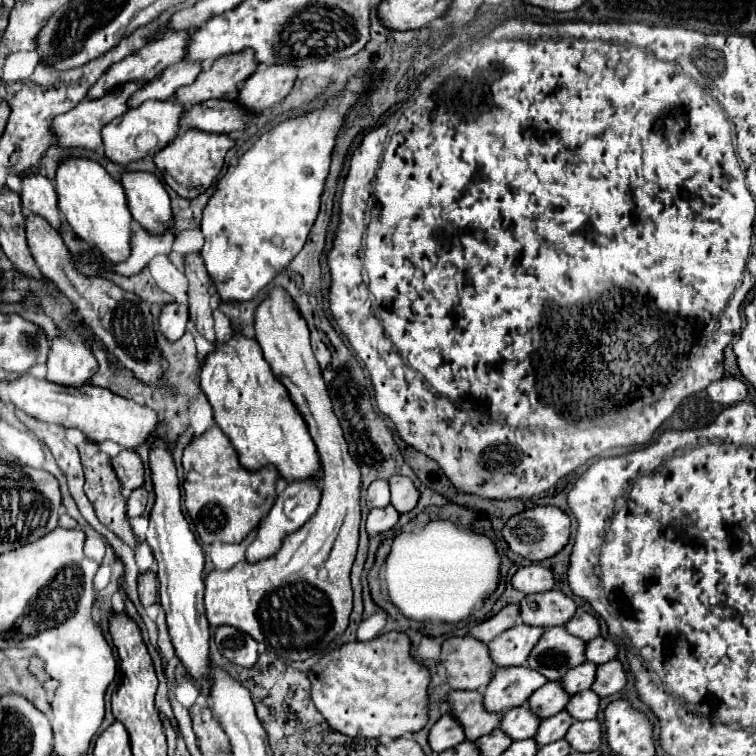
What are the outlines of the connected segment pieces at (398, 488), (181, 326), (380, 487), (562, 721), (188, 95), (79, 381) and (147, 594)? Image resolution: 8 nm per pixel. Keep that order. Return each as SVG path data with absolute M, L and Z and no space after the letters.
M392 476L390 492L392 492L392 506L398 512L410 512L412 508L416 508L420 500L420 492L416 490L414 482L408 476Z
M170 302L162 308L160 314L160 332L168 338L168 340L178 340L184 330L186 330L186 322L188 322L188 308L176 302Z
M376 480L368 488L368 506L370 508L384 508L390 504L388 500L388 480Z
M560 712L548 720L542 720L534 740L544 746L544 744L550 744L550 742L556 742L560 738L566 736L568 728L572 726L572 716L568 716L568 712Z
M250 50L222 56L208 70L190 84L176 90L176 100L184 106L200 104L206 100L234 100L238 96L238 84L242 84L256 70L256 62Z
M62 334L52 340L52 352L48 356L48 376L54 384L82 386L94 372L98 370L98 362L90 348L82 342L72 342L68 334Z
M156 570L140 572L140 576L138 576L138 592L140 592L140 600L142 600L144 606L156 602L156 596L158 596L158 578L156 578Z

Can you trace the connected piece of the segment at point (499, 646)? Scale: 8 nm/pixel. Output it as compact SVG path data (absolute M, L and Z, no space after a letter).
M518 622L510 630L502 632L496 640L492 640L488 648L498 666L524 666L528 662L532 646L538 644L542 634L544 628Z

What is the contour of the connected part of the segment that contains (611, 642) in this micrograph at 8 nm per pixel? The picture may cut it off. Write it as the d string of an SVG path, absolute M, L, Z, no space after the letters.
M598 636L596 640L590 640L586 644L586 660L604 664L608 660L614 660L618 656L618 642L614 638Z

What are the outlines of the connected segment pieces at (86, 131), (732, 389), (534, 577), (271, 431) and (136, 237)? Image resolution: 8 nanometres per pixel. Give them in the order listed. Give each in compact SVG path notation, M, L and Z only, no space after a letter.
M128 82L128 84L122 84L120 88L112 90L110 94L106 94L104 98L98 98L98 100L82 100L76 108L60 114L54 118L52 122L52 134L56 136L56 144L62 148L62 150L74 150L74 148L82 148L82 150L96 150L102 146L102 138L100 138L100 132L102 128L112 122L116 116L124 114L128 108L126 108L126 102L128 98L132 96L134 90L138 90L140 86L136 86L134 82Z
M722 378L718 382L712 382L708 388L706 388L708 396L718 402L718 404L724 404L724 406L732 406L736 402L742 402L746 398L746 384L736 380L736 378Z
M530 564L520 568L514 578L512 584L516 590L524 592L524 594L534 594L534 592L546 592L552 590L556 580L554 580L554 572L542 564Z
M236 334L224 346L218 346L214 354L206 356L200 370L200 388L214 408L216 424L230 438L246 470L262 470L272 464L286 484L322 474L318 450L306 422L292 404L286 388L274 378L256 340Z
M138 224L134 226L134 234L132 234L132 252L130 256L120 262L118 266L110 266L114 272L122 274L122 276L132 276L138 274L154 256L158 254L170 254L170 246L172 246L174 234L166 232L164 236L150 236L144 228L140 228Z

